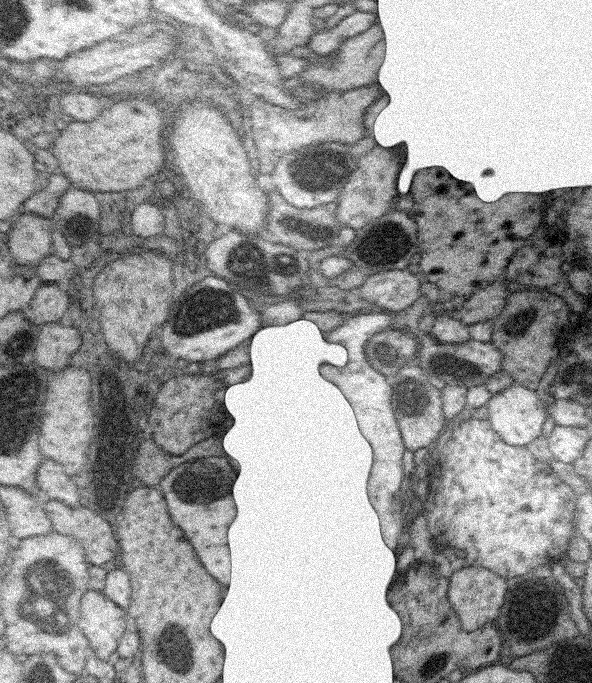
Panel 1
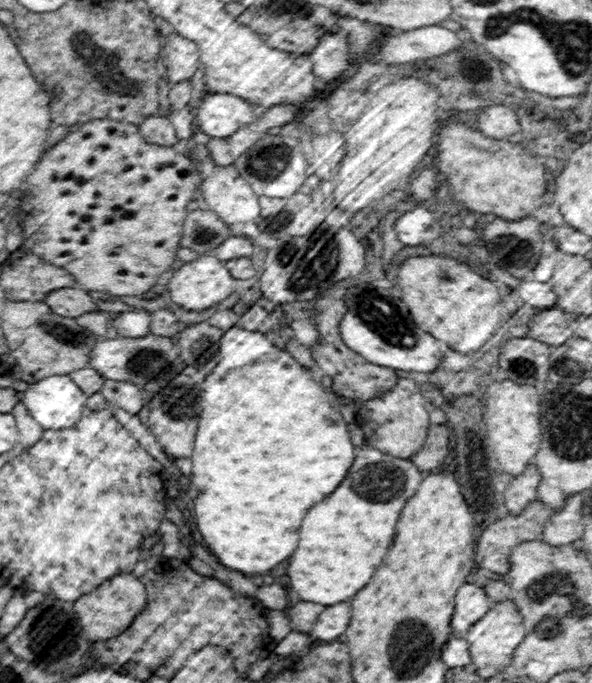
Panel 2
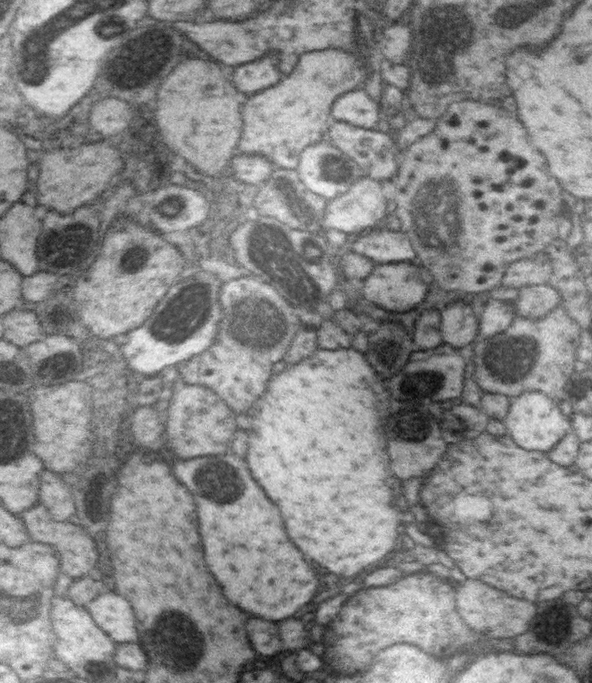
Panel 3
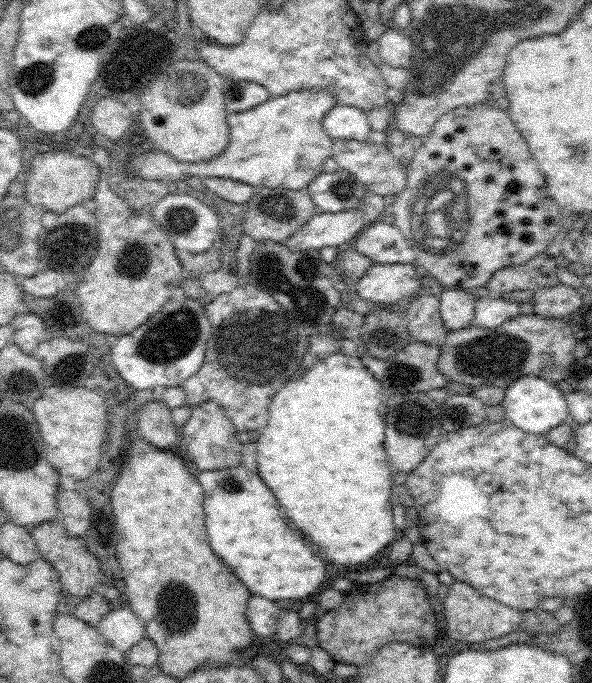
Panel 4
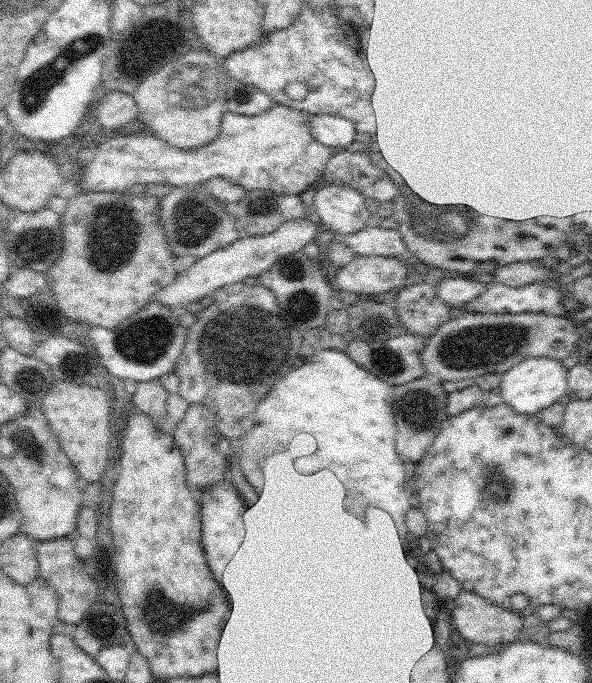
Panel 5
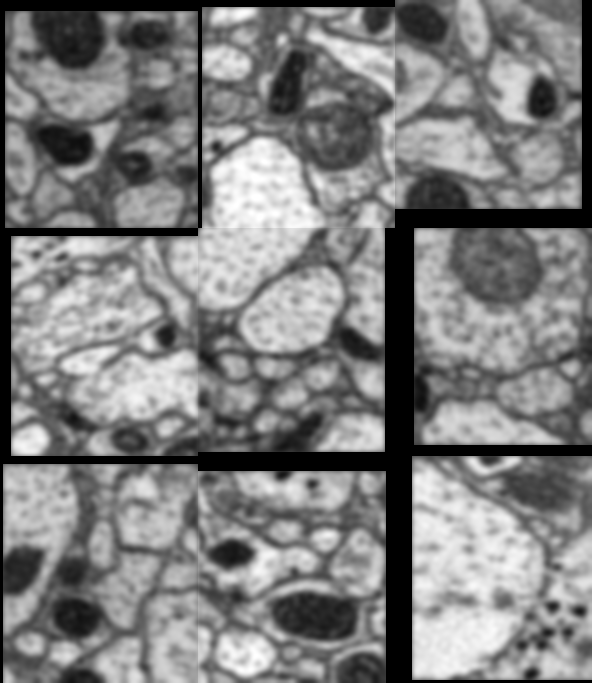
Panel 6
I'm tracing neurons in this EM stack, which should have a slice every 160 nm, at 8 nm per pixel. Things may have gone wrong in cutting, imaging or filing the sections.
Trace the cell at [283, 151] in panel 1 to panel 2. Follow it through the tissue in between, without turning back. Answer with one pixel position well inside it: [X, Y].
[325, 159]

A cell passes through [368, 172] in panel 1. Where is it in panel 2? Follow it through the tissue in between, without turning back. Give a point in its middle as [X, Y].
[229, 198]

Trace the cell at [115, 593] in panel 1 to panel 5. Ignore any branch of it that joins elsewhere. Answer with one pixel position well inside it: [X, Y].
[115, 663]

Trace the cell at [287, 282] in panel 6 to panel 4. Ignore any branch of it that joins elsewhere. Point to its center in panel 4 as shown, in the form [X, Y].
[247, 529]

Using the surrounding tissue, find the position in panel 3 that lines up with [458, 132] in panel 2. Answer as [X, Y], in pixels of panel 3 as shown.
[141, 124]

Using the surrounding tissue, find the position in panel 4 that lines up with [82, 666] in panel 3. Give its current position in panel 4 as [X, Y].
[89, 671]

